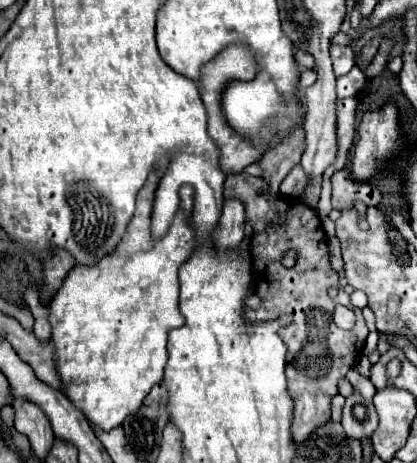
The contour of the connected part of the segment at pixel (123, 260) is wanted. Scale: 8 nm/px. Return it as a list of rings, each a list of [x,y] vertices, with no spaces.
[[[152,174],[146,186],[140,190],[134,218],[130,220],[124,240],[120,242],[116,252],[112,252],[112,256],[108,256],[106,260],[98,262],[92,268],[84,266],[72,268],[48,306],[48,320],[52,326],[52,344],[56,356],[54,364],[62,382],[62,392],[80,412],[84,412],[86,420],[96,430],[102,432],[118,428],[128,416],[138,412],[150,388],[162,380],[168,358],[166,354],[168,330],[180,328],[184,324],[184,318],[178,310],[178,268],[192,252],[194,232],[186,224],[186,216],[190,214],[192,208],[192,190],[182,188],[180,212],[172,220],[168,234],[162,240],[152,242],[150,212],[152,212],[156,182],[158,174]]]

